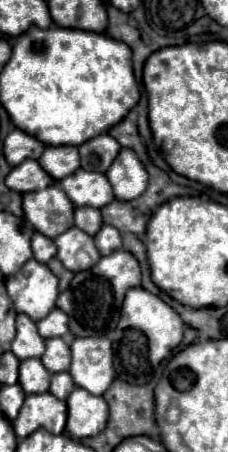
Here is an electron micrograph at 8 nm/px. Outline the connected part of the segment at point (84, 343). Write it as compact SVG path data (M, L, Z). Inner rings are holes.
M108 336L74 338L70 352L72 364L68 372L76 386L88 390L94 396L102 396L116 376L112 340Z

